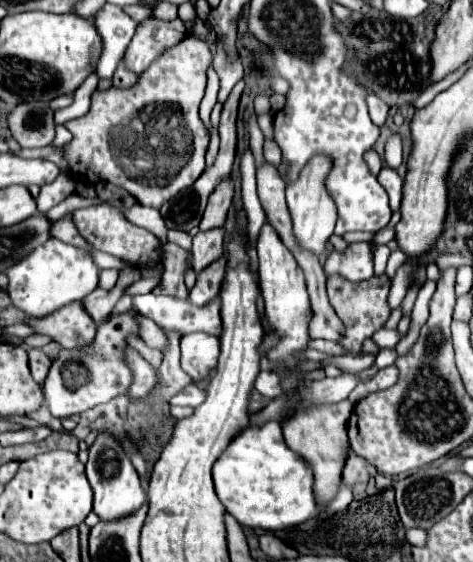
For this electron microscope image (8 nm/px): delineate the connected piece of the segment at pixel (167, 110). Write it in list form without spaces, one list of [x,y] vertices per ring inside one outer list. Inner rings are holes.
[[[187,34],[183,42],[163,50],[157,62],[153,62],[131,88],[111,86],[109,90],[93,92],[89,112],[65,122],[65,128],[73,134],[73,140],[65,144],[65,158],[71,176],[85,178],[83,182],[87,184],[109,182],[127,190],[139,204],[153,208],[161,208],[175,194],[189,188],[205,170],[205,152],[211,140],[209,130],[199,118],[199,104],[205,94],[207,68],[211,60],[213,56],[209,46],[195,34]],[[139,110],[143,112],[139,126],[117,126],[135,120]],[[183,138],[187,138],[187,142],[183,142]],[[171,158],[181,162],[167,164]]]

